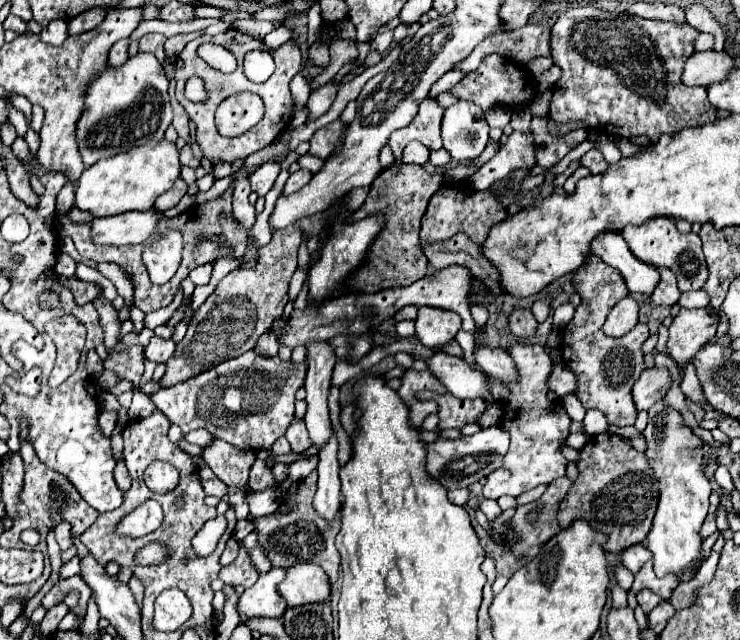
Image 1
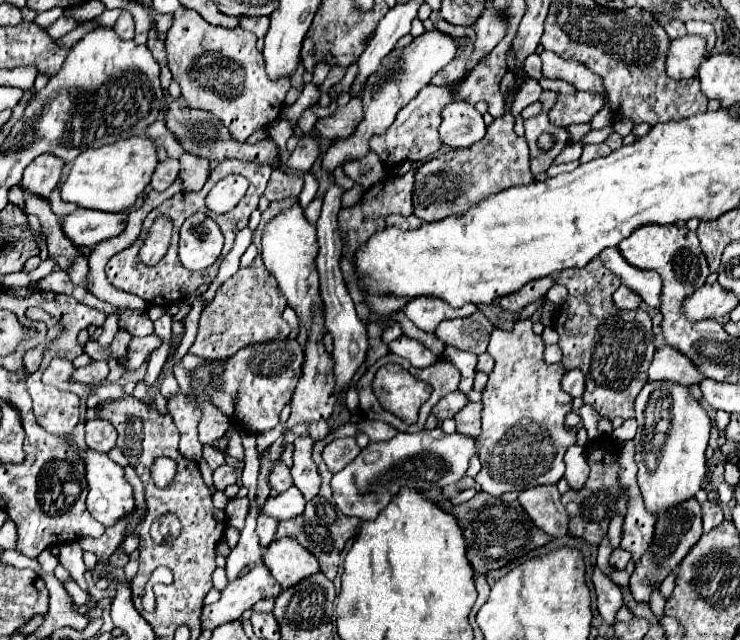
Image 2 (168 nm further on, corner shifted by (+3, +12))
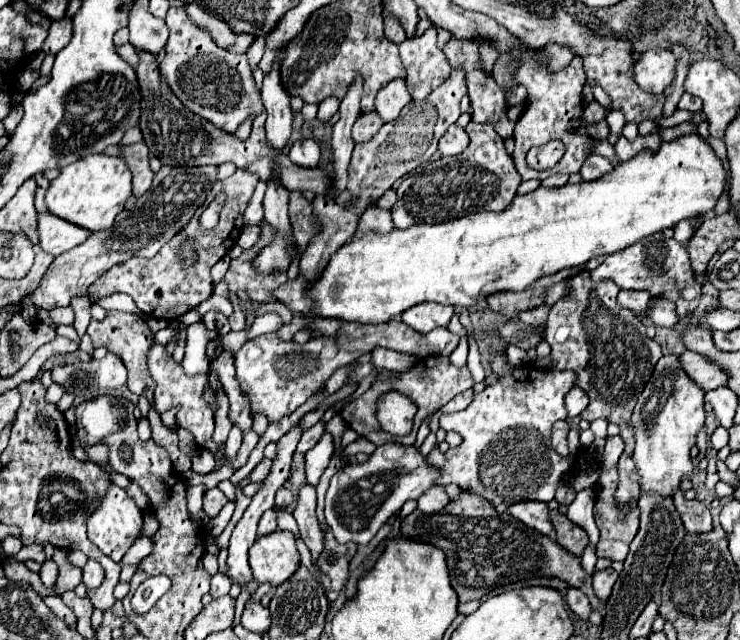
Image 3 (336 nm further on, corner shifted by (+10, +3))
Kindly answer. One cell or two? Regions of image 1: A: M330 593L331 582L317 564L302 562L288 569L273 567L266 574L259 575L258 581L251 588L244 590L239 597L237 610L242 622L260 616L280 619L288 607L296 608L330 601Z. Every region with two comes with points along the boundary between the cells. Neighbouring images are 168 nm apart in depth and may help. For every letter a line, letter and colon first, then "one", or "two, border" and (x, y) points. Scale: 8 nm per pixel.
A: two, border (286, 569), (285, 578), (277, 586), (277, 591), (289, 606)

